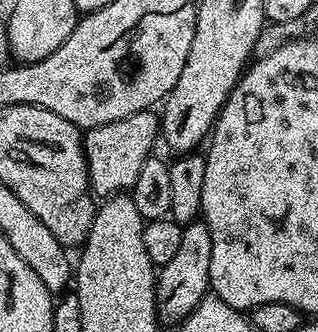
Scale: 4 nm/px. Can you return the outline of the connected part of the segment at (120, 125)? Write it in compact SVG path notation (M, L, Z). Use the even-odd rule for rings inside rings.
M144 110L126 119L116 120L115 123L89 129L83 134L88 179L95 196L112 196L113 193L131 190L134 181L138 179L139 168L153 152L152 147L158 141L161 127L159 114L153 110Z

